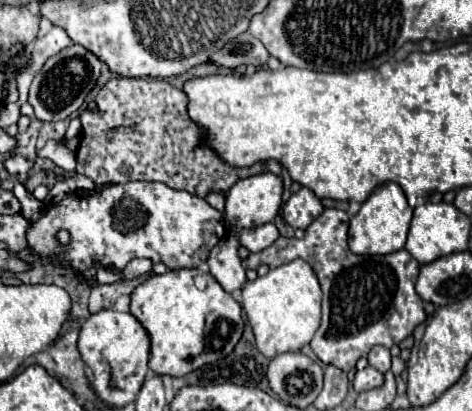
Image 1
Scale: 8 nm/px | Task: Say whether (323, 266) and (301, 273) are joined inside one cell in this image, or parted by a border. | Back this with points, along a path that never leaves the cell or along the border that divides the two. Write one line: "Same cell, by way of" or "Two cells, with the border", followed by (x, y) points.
Two cells, with the border (270, 268), (275, 269), (275, 267), (280, 267), (295, 259), (307, 261), (319, 278), (321, 291), (323, 292), (322, 308)

